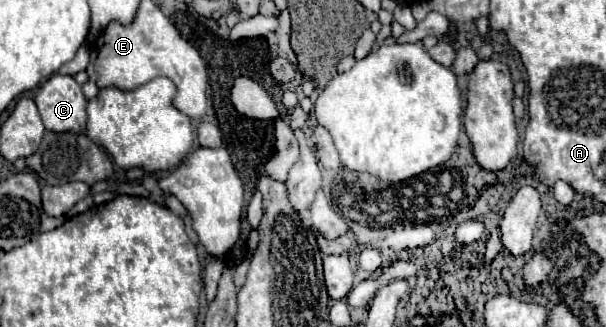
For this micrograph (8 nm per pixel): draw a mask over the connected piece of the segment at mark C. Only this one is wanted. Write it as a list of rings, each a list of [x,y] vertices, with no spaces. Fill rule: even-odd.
[[[53,75],[37,91],[35,105],[39,107],[43,125],[53,133],[83,133],[87,125],[87,99],[81,85],[73,77]]]

